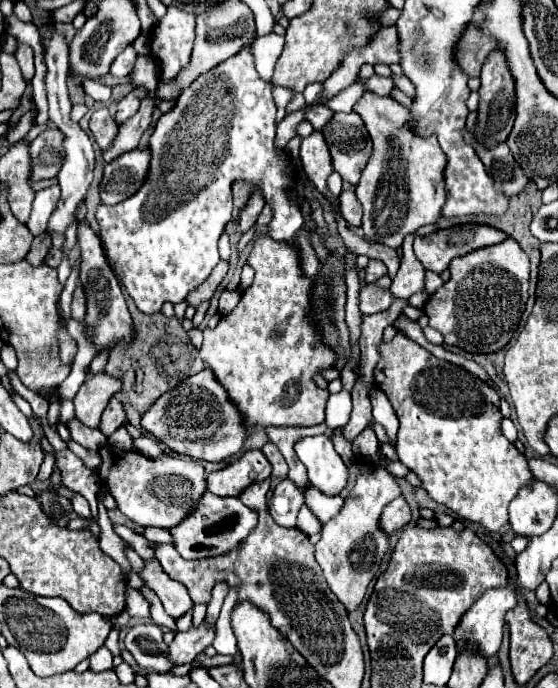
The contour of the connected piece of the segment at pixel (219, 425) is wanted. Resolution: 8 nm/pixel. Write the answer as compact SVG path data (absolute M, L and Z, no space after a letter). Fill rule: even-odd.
M207 368L161 394L141 416L141 426L171 452L205 462L223 462L243 448L247 428L243 428L241 422L239 410L235 410L235 404L227 398L227 392L215 382L215 376Z

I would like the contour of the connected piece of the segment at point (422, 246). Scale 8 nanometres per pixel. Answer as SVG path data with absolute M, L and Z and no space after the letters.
M465 224L453 226L447 230L439 230L427 236L415 236L413 250L425 270L433 270L441 274L447 270L449 262L457 256L463 256L471 250L499 244L507 238L505 232L499 232L489 226L479 224Z

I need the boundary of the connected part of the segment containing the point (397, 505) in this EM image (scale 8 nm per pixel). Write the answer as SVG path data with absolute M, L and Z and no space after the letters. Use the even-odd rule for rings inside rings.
M395 498L393 502L389 502L381 516L379 516L379 528L391 536L393 532L401 530L407 522L411 520L411 510L409 510L409 504L403 500L403 498Z

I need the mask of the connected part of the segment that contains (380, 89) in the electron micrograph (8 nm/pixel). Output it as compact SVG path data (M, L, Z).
M373 74L371 78L355 78L357 84L361 84L367 92L375 92L379 96L389 96L391 90L393 90L393 80L391 78L383 78L383 76L377 76Z

